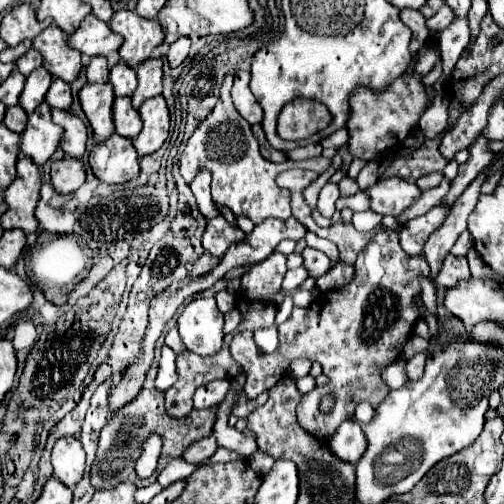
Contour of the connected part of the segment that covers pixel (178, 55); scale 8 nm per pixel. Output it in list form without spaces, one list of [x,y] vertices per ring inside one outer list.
[[[180,37],[176,43],[172,43],[170,51],[166,55],[170,67],[178,67],[188,57],[188,51],[190,51],[190,39],[188,37]]]

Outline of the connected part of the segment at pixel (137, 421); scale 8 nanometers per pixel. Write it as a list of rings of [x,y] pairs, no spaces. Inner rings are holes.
[[[152,387],[152,389],[144,389],[140,391],[140,395],[128,403],[128,407],[124,407],[124,411],[120,411],[120,415],[112,415],[112,419],[108,419],[106,427],[100,433],[100,445],[98,445],[98,455],[92,467],[92,485],[96,489],[108,489],[114,487],[114,483],[122,483],[122,481],[132,481],[136,487],[146,487],[148,483],[154,483],[158,473],[166,467],[166,463],[170,459],[180,457],[192,443],[212,435],[212,427],[218,419],[218,405],[210,407],[210,409],[192,409],[190,415],[182,417],[182,419],[174,419],[166,413],[164,407],[164,391]],[[148,431],[156,431],[162,435],[164,447],[162,447],[162,455],[158,459],[158,467],[154,471],[154,475],[150,479],[140,479],[134,473],[134,459],[136,459],[136,451],[140,451],[140,439],[144,439],[144,435],[148,435]]]

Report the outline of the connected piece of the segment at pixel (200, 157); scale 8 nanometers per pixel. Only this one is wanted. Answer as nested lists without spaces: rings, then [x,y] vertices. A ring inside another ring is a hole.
[[[232,73],[226,75],[222,91],[220,91],[220,101],[188,139],[188,145],[180,157],[180,173],[186,179],[186,183],[192,183],[192,179],[200,171],[204,169],[210,171],[214,203],[228,207],[236,217],[246,215],[254,223],[260,223],[268,217],[288,219],[290,217],[290,191],[280,189],[276,185],[276,175],[292,167],[312,169],[318,175],[322,175],[332,165],[332,159],[326,159],[320,155],[320,157],[312,157],[304,161],[286,161],[280,165],[264,159],[258,151],[258,141],[252,133],[250,123],[240,117],[240,113],[236,111],[232,103],[232,97],[230,97],[232,77],[234,77]]]

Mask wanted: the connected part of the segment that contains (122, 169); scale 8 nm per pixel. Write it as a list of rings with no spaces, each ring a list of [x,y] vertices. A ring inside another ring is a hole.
[[[112,135],[104,143],[96,143],[90,151],[92,171],[100,181],[106,183],[128,183],[140,175],[138,153],[132,139],[122,135]]]

